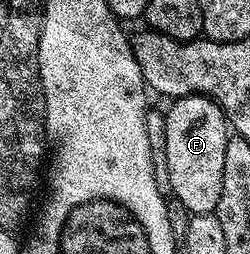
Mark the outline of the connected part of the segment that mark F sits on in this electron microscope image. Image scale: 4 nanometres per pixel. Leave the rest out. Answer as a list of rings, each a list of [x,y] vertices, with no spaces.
[[[202,94],[174,99],[164,113],[166,120],[166,163],[169,167],[169,182],[172,197],[183,203],[192,214],[214,214],[221,200],[221,188],[225,176],[225,148],[229,137],[229,123],[223,110],[214,98]]]

